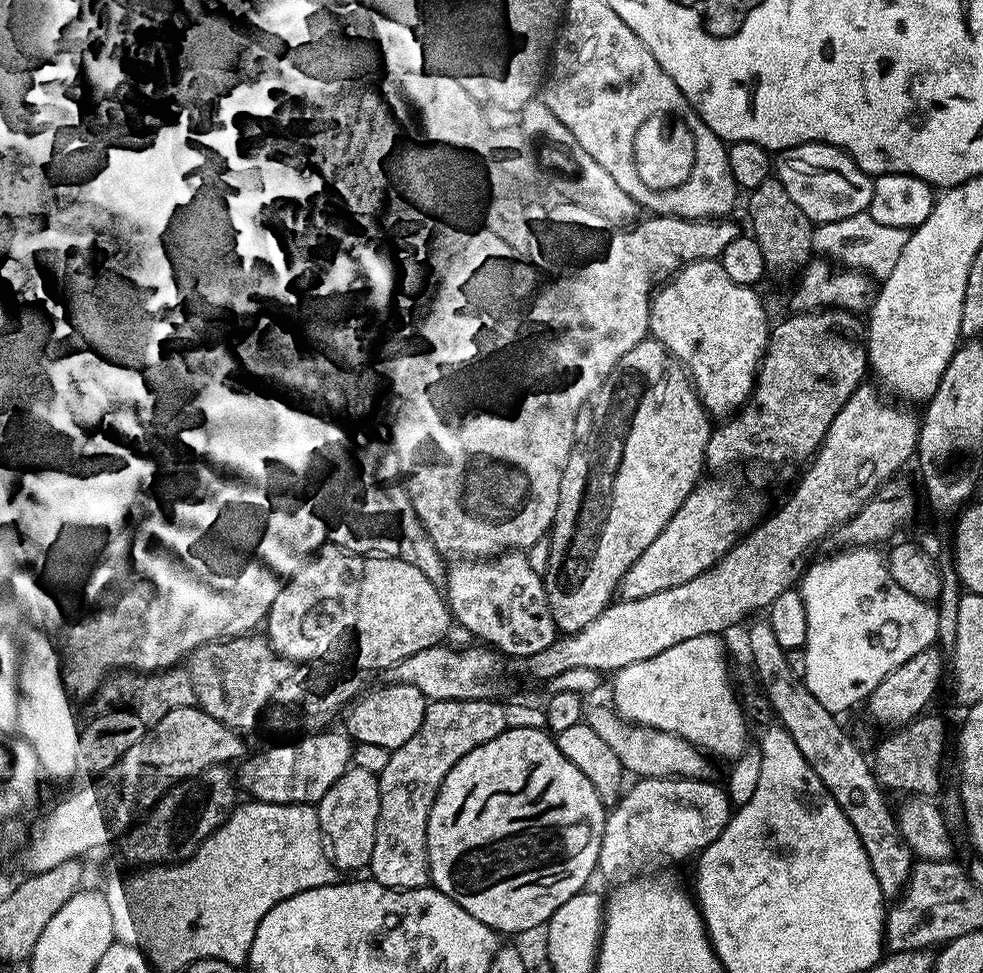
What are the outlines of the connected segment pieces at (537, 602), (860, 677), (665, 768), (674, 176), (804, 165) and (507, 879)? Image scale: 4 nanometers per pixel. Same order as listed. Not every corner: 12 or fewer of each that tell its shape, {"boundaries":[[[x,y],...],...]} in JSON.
{"boundaries":[[[520,550],[460,558],[455,623],[505,657],[558,638],[541,573]],[[885,553],[798,584],[802,679],[833,714],[937,643],[937,609]],[[611,687],[583,697],[583,723],[640,778],[703,780],[686,738],[621,718]],[[676,110],[639,118],[638,182],[660,196],[692,182],[696,140]],[[829,144],[785,148],[774,176],[813,225],[867,212],[873,177]],[[544,728],[470,750],[431,883],[543,929],[600,862],[604,803]]]}

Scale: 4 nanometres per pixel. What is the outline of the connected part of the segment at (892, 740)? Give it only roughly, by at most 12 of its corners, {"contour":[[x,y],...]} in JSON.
{"contour":[[917,716],[876,748],[885,789],[932,798],[948,728]]}

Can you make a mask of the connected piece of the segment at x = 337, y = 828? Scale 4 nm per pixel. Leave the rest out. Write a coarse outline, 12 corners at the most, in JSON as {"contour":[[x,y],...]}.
{"contour":[[352,766],[315,805],[332,863],[372,862],[377,773]]}

